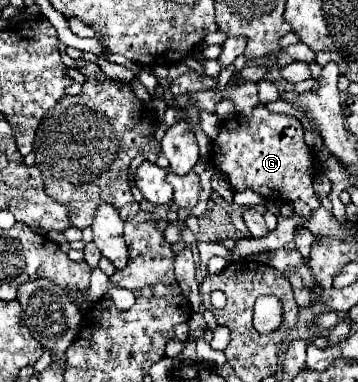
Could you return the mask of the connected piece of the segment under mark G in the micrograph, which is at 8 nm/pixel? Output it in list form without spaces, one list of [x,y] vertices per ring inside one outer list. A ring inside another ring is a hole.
[[[258,105],[250,115],[234,115],[226,119],[220,129],[220,135],[214,141],[212,163],[214,167],[220,167],[220,171],[228,177],[228,183],[234,191],[252,189],[262,197],[272,197],[278,201],[304,201],[310,205],[310,209],[320,207],[320,201],[314,197],[310,175],[310,169],[314,167],[312,149],[304,143],[304,127],[296,117],[284,113],[270,113],[266,105]]]

